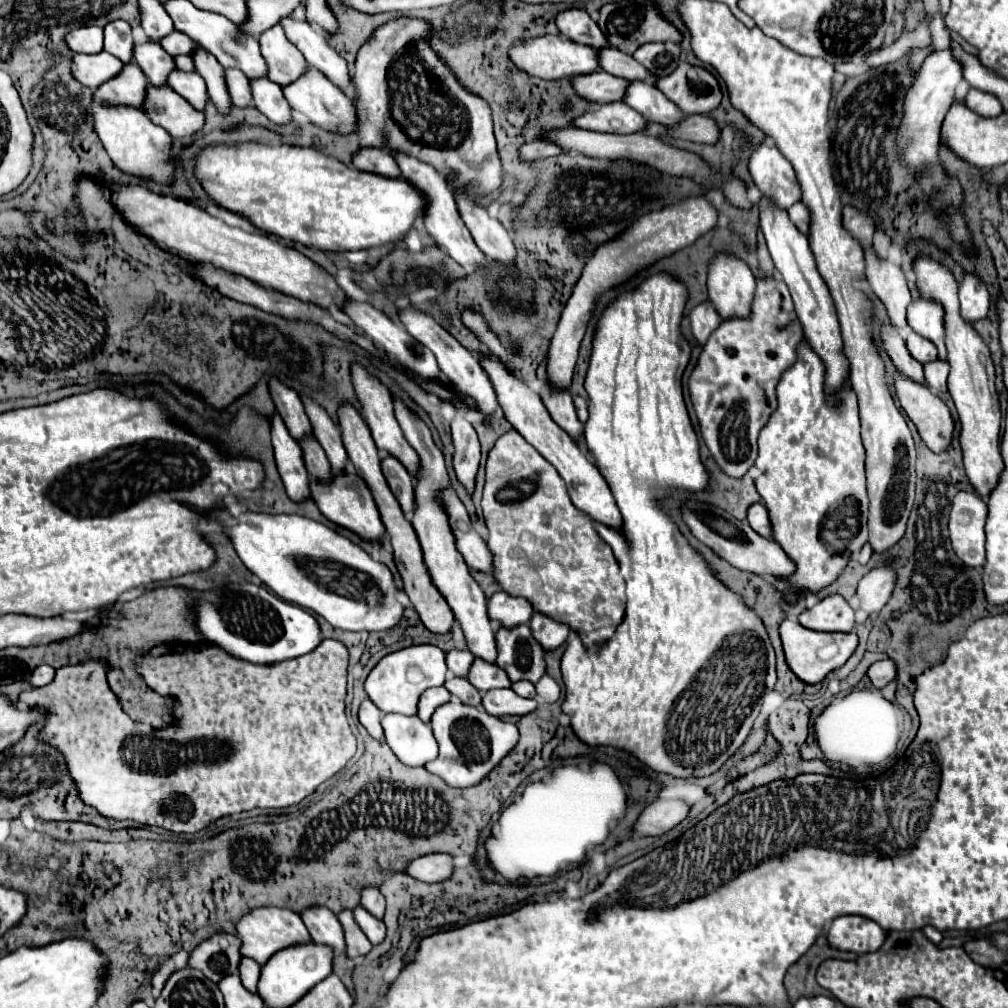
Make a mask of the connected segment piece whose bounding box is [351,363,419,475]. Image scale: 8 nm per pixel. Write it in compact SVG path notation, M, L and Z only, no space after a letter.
M353 363L351 365L351 379L353 379L353 387L355 387L355 395L357 395L357 401L361 405L361 415L365 419L365 423L369 425L371 433L373 433L373 439L375 439L375 445L385 451L385 453L391 453L393 457L397 457L411 475L417 473L419 469L419 457L417 453L409 447L409 443L403 439L403 433L401 433L401 427L397 425L397 419L393 415L393 403L391 403L391 393L389 389L371 373L367 371L361 363Z

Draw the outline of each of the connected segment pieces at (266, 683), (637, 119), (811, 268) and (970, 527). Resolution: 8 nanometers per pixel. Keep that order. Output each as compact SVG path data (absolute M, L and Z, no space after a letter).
M323 639L319 649L311 651L309 655L279 661L275 665L255 665L255 663L249 663L245 659L237 659L237 657L229 655L227 651L223 651L221 647L209 645L209 643L199 643L199 645L167 643L167 645L155 647L155 649L151 649L151 653L147 653L147 657L139 659L139 671L145 677L149 687L153 687L161 695L177 697L175 715L179 717L179 723L171 729L165 729L165 731L155 731L155 729L147 731L147 733L139 731L139 725L135 721L131 721L131 717L123 711L119 697L113 695L113 691L107 683L107 677L105 677L107 663L103 663L103 661L87 661L87 663L79 663L79 665L61 667L61 669L57 669L57 675L49 685L33 689L33 691L23 691L19 701L23 705L29 705L29 707L45 705L51 711L49 717L45 719L45 729L43 729L41 737L63 753L67 767L69 767L69 773L71 773L73 781L77 783L79 795L87 805L95 807L101 815L111 817L111 819L119 819L119 821L133 819L133 821L139 821L147 827L163 827L163 829L169 829L175 833L197 833L197 831L205 829L209 823L213 823L225 815L249 811L253 807L289 807L289 805L295 805L301 799L305 799L307 795L311 795L323 781L327 781L329 777L333 777L339 769L343 769L347 765L347 761L355 755L355 749L357 749L355 735L351 733L351 727L349 727L347 715L345 715L347 663L349 663L349 651L341 641L335 641L335 639Z
M623 101L603 103L599 109L573 119L573 127L603 133L639 133L645 131L645 125L647 121Z
M767 199L759 201L759 209L761 209L759 225L767 239L767 247L769 247L771 259L775 263L775 269L781 273L783 281L787 283L787 287L791 291L797 317L805 331L805 339L809 341L811 347L815 347L817 355L823 359L823 363L827 367L827 391L833 391L849 381L849 361L845 359L845 355L841 351L843 341L841 341L839 321L835 317L835 305L829 295L829 289L815 267L815 259L809 249L807 237L803 233L799 233L795 225L791 225L787 211L775 209L775 205L771 205Z
M961 491L949 515L951 545L959 559L971 567L985 565L985 533L983 525L987 519L987 503L969 491Z

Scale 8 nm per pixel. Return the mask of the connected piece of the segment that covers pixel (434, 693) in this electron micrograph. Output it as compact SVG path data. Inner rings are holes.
M433 687L433 689L427 689L421 699L419 699L419 719L423 723L429 723L433 711L443 705L443 703L449 703L451 701L451 693L445 689L445 687Z

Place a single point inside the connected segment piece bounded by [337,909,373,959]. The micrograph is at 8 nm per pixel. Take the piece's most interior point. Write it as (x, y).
(358, 945)

